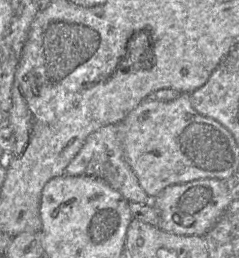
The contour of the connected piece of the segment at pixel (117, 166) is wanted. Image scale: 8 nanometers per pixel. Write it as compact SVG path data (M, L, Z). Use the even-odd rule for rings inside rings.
M117 124L104 126L91 133L85 140L78 154L65 169L68 176L89 176L101 179L118 191L129 202L147 204L148 195L126 161Z

